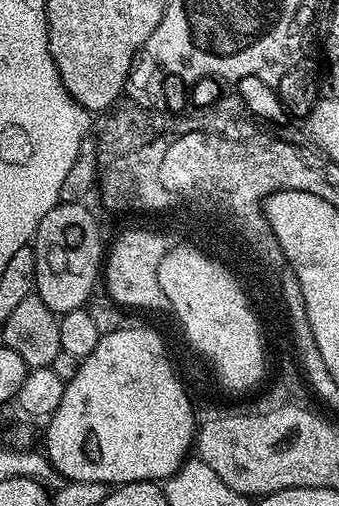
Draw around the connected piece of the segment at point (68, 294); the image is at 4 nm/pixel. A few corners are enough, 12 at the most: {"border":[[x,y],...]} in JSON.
{"border":[[58,203],[33,237],[35,292],[56,314],[92,299],[99,224]]}

